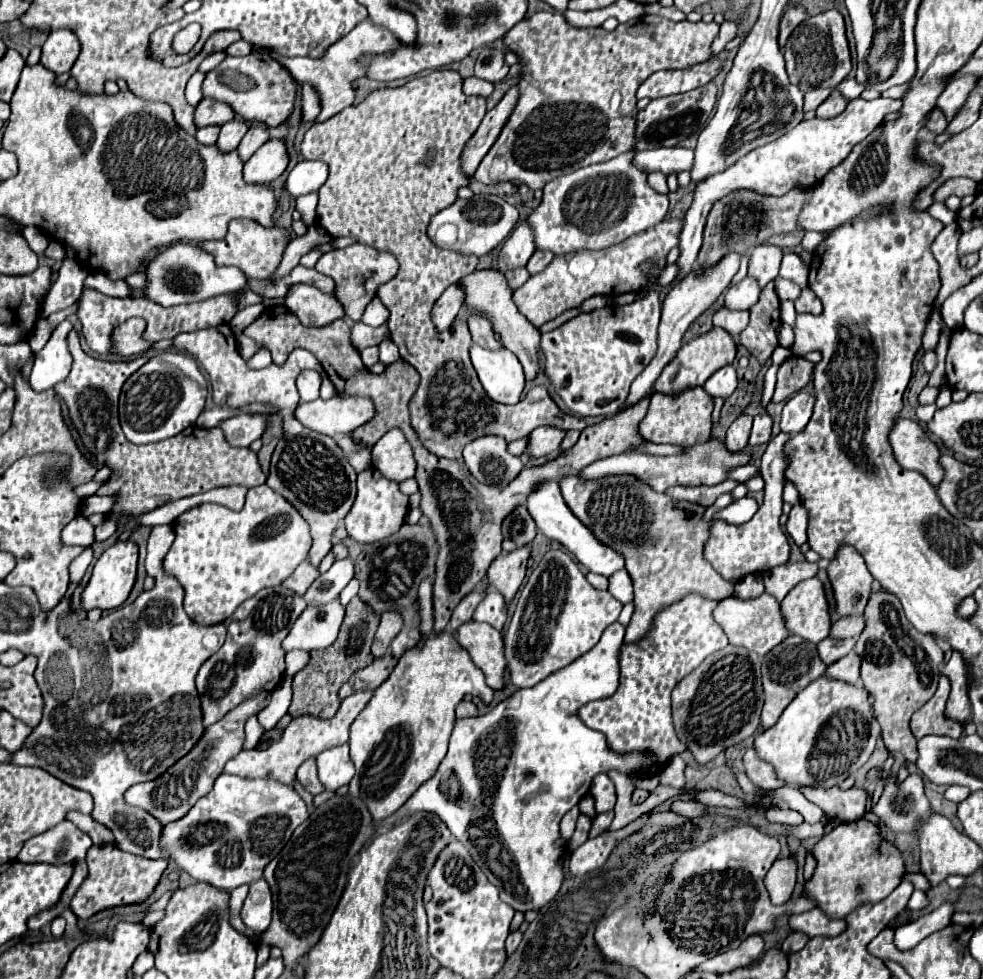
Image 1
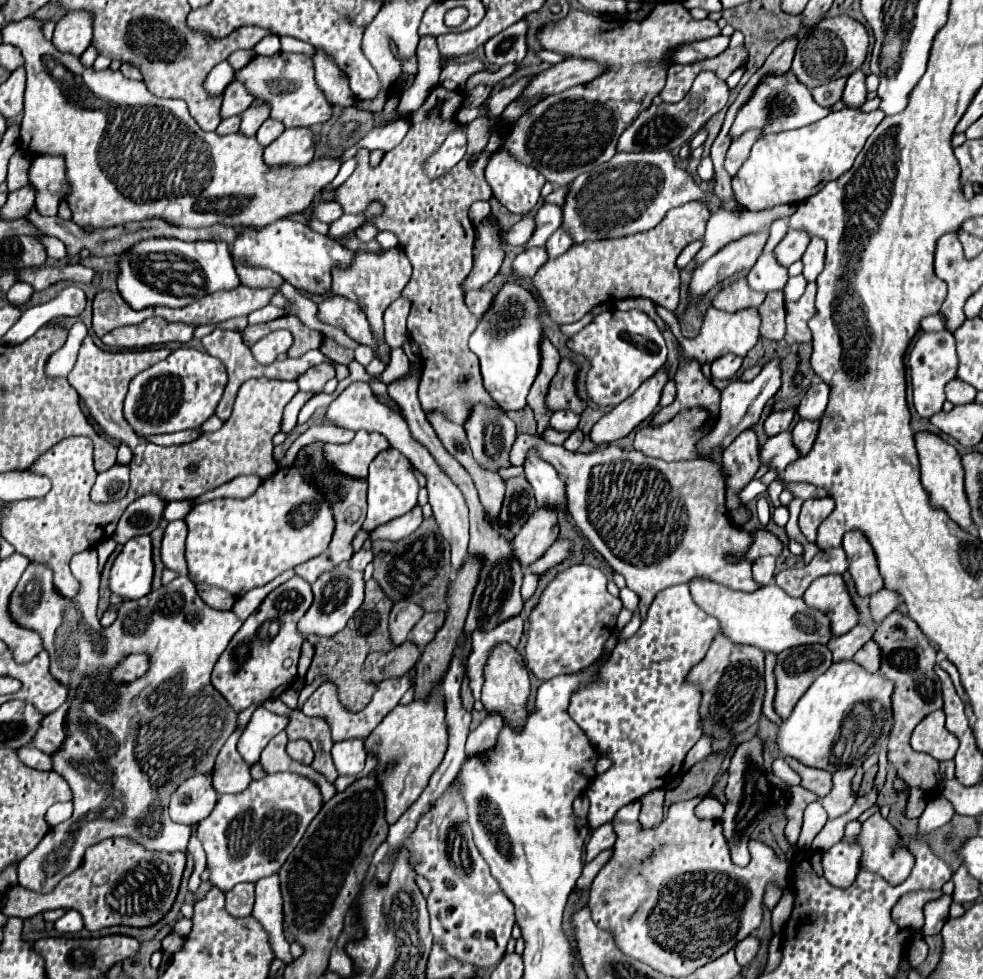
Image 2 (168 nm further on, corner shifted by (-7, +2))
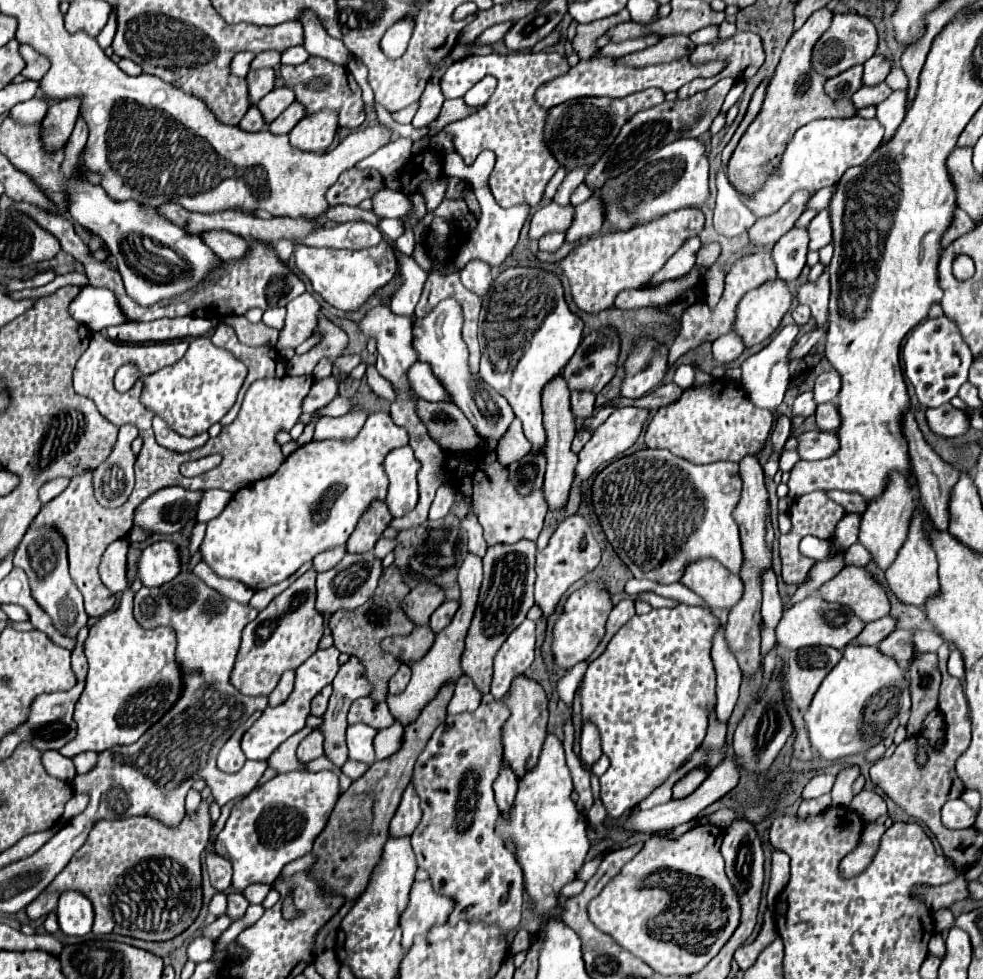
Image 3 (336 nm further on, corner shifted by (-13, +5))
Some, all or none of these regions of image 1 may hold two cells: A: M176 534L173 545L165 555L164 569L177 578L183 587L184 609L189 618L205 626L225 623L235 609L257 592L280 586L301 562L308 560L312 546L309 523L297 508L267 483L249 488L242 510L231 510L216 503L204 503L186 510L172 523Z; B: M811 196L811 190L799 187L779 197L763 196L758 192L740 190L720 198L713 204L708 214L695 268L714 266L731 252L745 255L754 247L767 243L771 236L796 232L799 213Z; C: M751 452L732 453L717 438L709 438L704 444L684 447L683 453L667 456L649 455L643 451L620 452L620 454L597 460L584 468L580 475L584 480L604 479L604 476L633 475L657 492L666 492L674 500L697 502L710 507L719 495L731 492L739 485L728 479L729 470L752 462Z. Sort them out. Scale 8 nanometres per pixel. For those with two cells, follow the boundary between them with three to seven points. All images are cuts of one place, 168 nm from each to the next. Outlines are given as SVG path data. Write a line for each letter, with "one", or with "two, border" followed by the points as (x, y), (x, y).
A: one
B: one
C: two, border (727, 479), (712, 486), (676, 485), (671, 486), (665, 491)

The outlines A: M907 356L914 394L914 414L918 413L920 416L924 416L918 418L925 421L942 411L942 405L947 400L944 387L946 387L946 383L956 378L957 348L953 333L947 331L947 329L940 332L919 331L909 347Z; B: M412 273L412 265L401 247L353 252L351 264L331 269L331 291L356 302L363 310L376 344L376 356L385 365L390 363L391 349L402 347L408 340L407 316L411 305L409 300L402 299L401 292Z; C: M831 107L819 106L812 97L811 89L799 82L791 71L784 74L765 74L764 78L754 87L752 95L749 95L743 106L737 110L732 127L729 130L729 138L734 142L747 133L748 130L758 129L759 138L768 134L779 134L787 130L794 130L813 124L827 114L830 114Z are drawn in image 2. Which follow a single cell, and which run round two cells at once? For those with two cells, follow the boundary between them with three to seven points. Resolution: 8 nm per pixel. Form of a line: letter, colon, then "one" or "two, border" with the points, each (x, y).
A: one
B: two, border (400, 297), (382, 315), (384, 339), (390, 349)
C: one

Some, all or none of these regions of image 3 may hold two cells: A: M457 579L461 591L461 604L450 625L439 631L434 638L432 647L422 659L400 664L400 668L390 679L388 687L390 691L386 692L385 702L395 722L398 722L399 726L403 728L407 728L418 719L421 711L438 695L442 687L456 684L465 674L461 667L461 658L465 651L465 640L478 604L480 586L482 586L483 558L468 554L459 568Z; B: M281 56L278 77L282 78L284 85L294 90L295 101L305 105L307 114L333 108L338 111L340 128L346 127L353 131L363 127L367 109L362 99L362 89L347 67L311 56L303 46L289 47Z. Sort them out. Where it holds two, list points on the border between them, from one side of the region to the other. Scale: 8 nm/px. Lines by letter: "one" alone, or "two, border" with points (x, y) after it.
A: two, border (406, 664), (410, 670), (410, 678), (406, 686), (402, 691), (395, 693), (389, 691)
B: two, border (310, 55), (307, 61), (300, 64), (281, 64)

